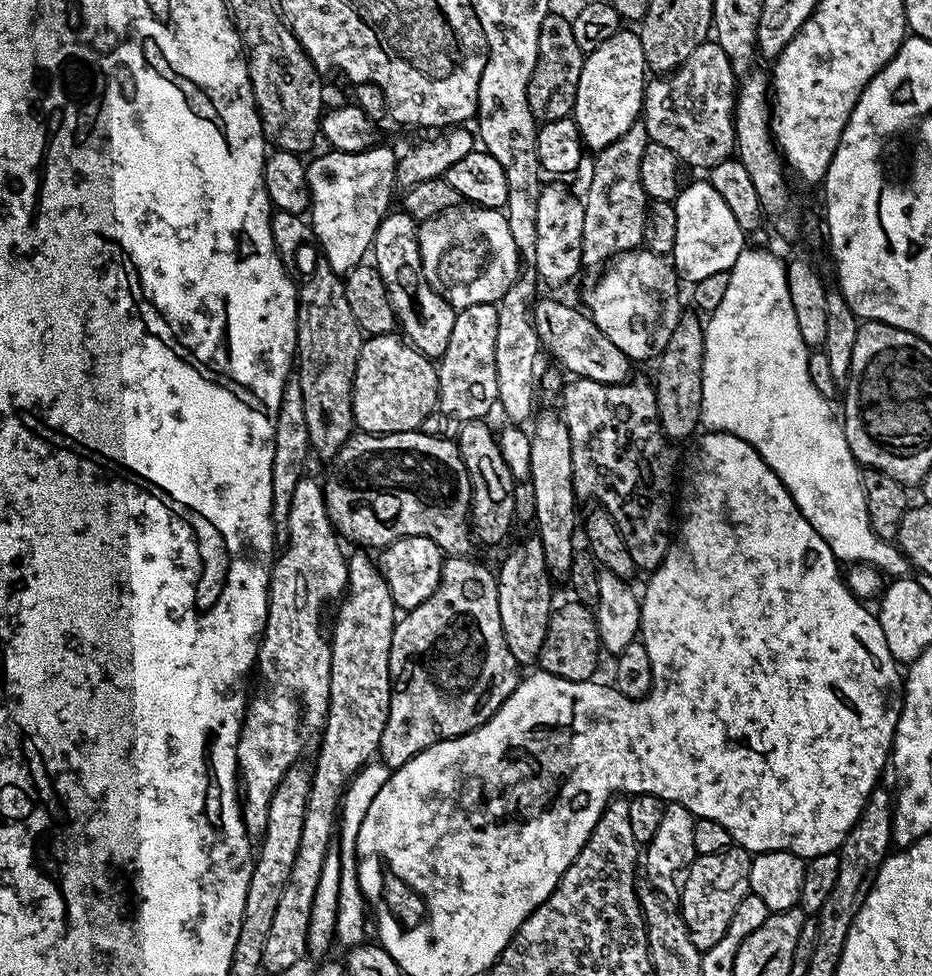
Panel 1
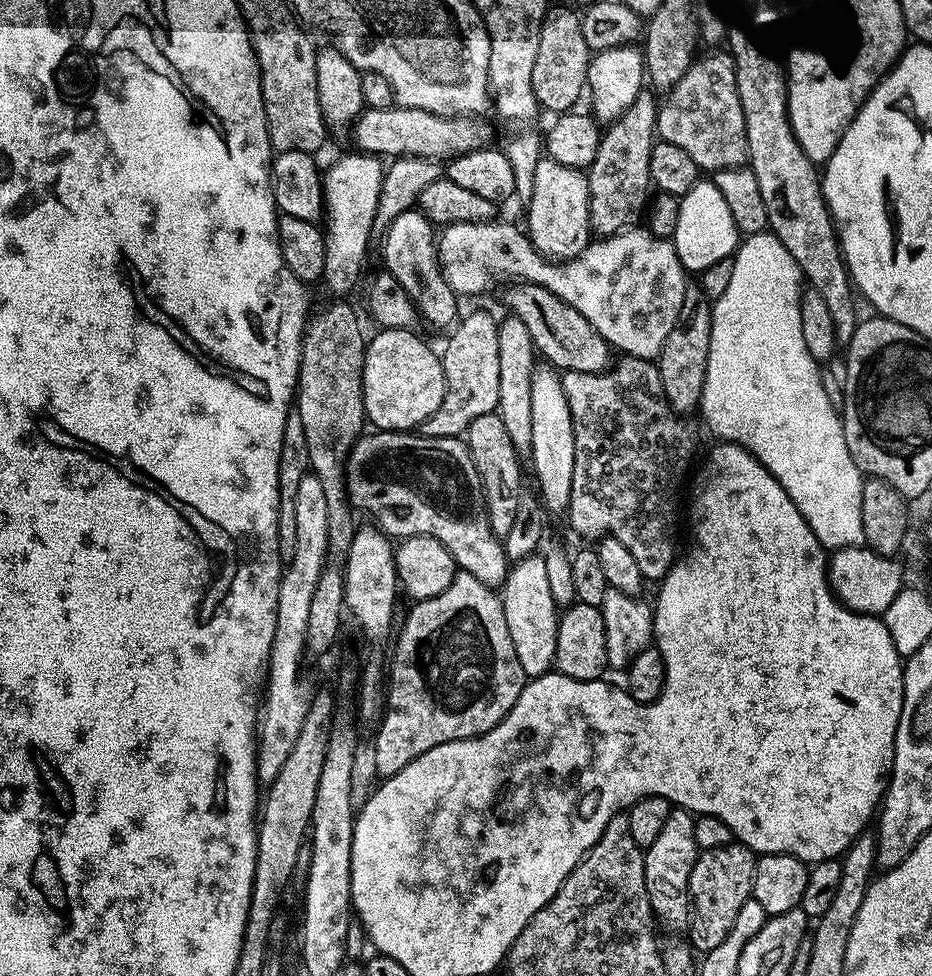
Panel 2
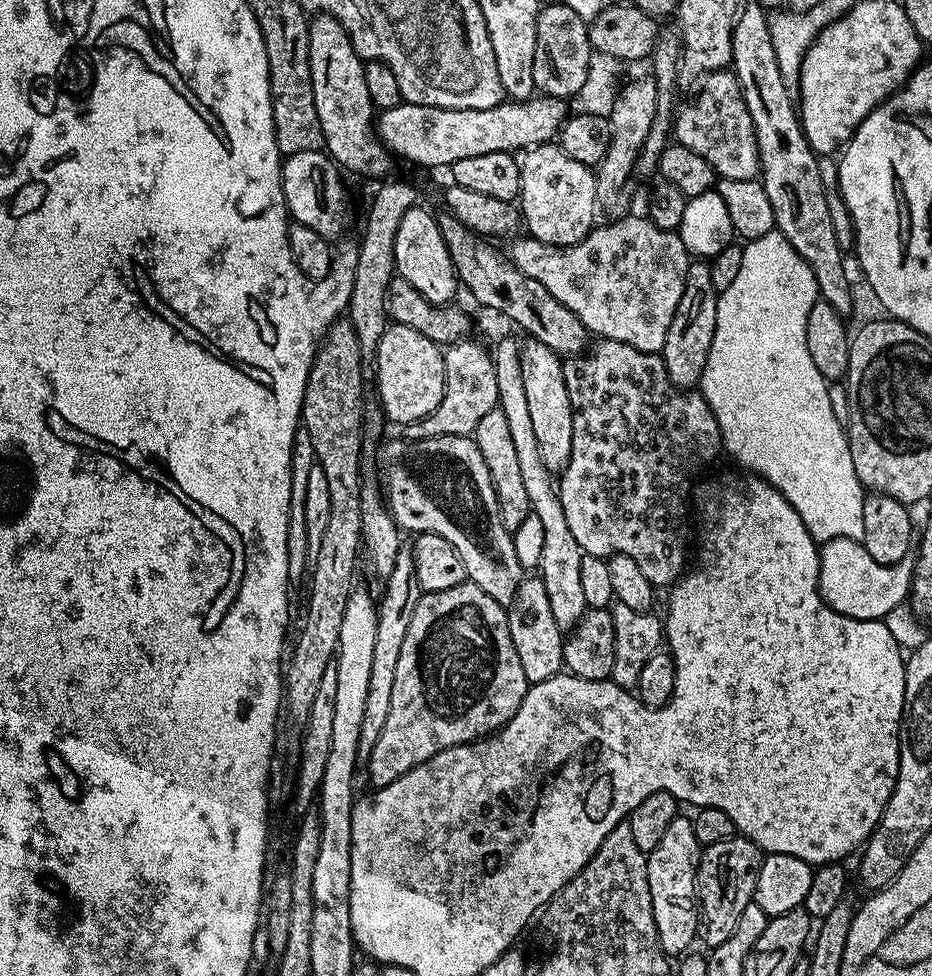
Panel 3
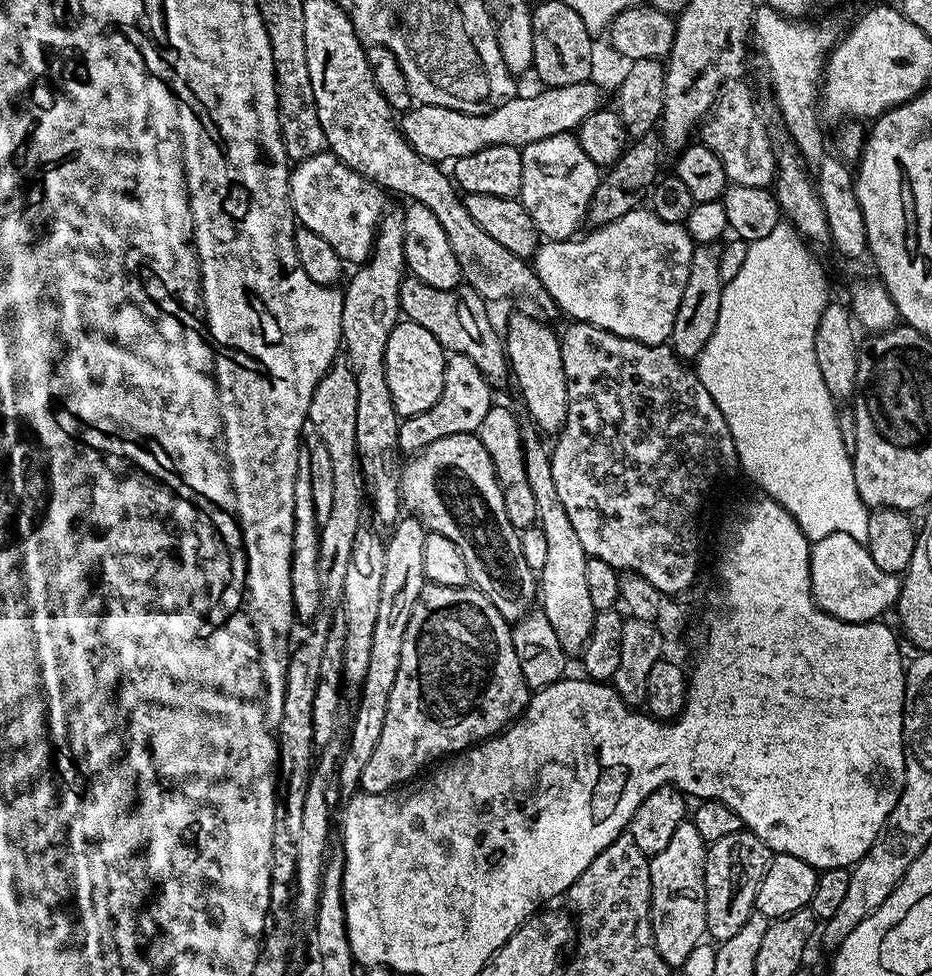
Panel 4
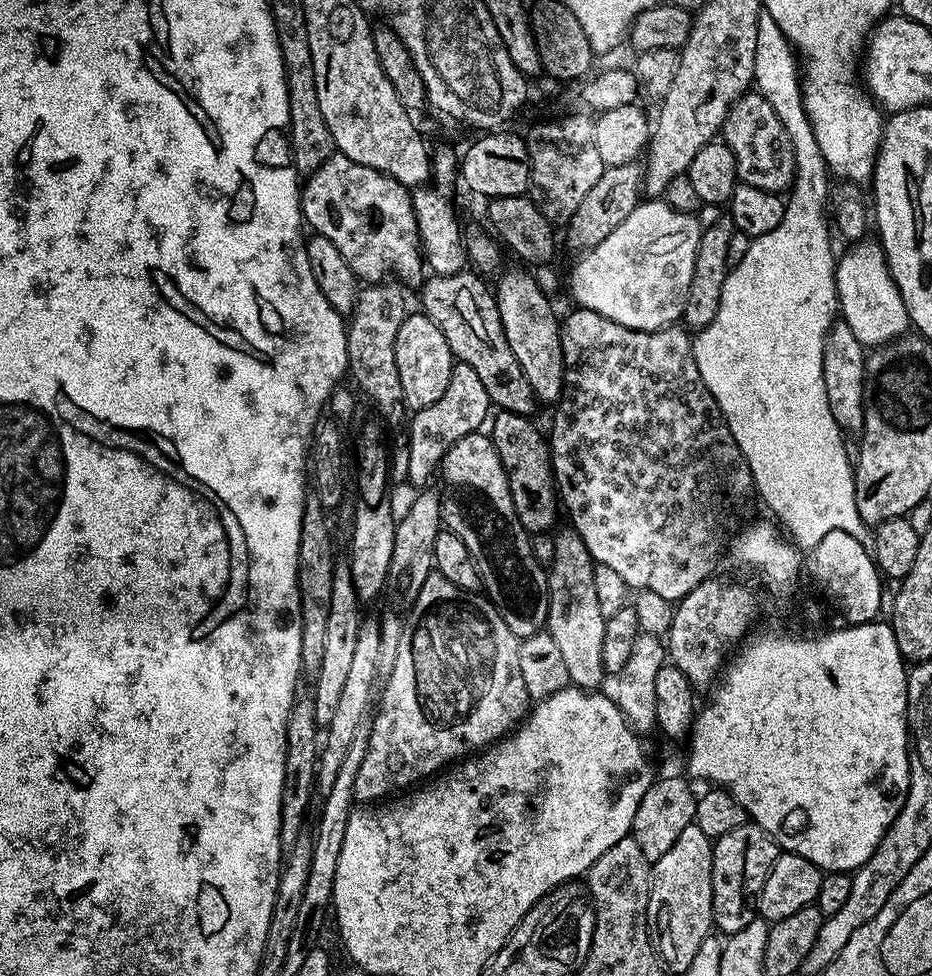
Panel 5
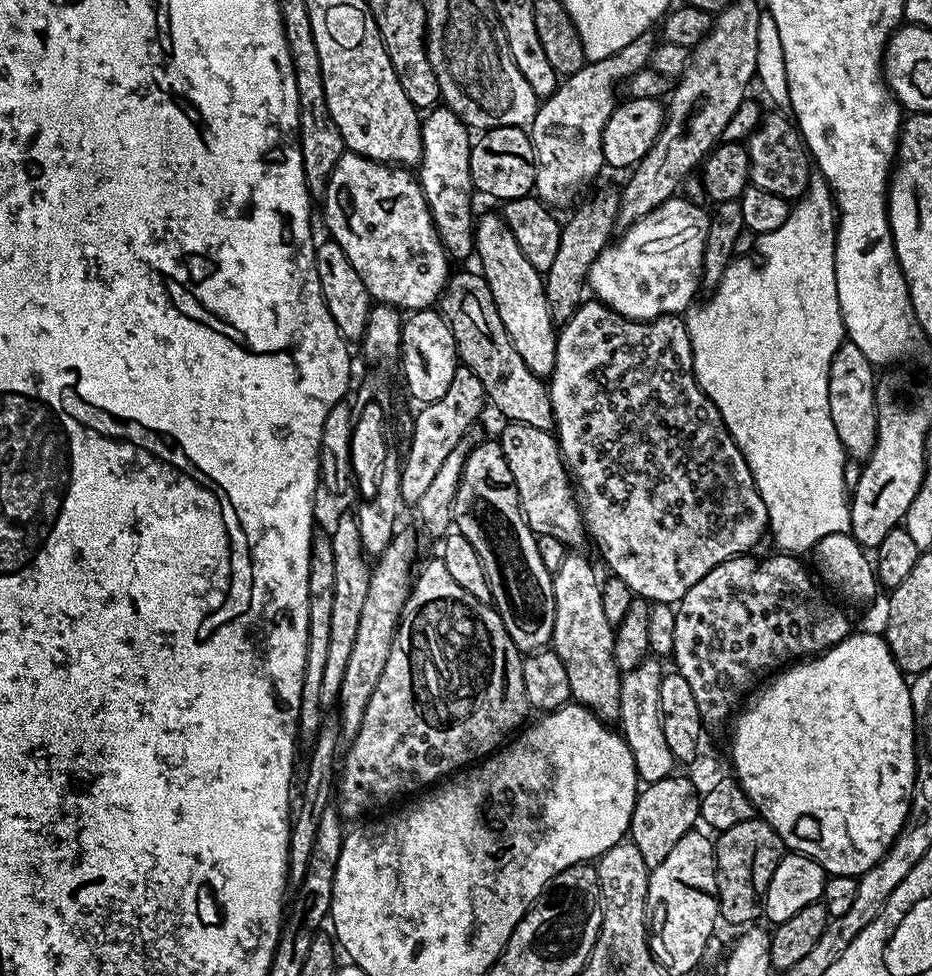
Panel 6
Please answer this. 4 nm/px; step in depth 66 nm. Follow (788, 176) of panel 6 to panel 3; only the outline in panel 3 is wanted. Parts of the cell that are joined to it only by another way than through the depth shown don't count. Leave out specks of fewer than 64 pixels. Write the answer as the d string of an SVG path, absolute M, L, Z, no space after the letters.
M721 70L710 72L703 77L700 93L681 107L674 116L674 140L675 143L686 146L686 150L694 150L715 170L719 179L756 180L760 175L760 155L758 154L758 142L754 134L754 122L750 118L750 110L746 110L746 102L742 98L742 90L735 72Z

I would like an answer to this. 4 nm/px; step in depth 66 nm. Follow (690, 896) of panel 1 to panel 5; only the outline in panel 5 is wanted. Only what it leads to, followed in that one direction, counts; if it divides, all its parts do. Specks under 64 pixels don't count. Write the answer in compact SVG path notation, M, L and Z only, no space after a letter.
M751 822L715 837L712 846L712 923L717 929L731 934L742 930L742 926L750 926L750 922L757 919L760 891L781 851L780 845L766 834L766 830Z

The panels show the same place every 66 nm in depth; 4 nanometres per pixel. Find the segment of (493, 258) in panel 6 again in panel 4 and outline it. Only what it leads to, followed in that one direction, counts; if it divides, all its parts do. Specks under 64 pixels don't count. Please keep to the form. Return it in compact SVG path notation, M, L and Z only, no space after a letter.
M520 310L508 320L508 333L503 333L504 349L508 351L508 366L514 377L514 384L520 387L520 396L524 399L524 408L533 425L541 433L559 433L566 422L568 405L568 383L562 366L560 336L552 333L543 319Z

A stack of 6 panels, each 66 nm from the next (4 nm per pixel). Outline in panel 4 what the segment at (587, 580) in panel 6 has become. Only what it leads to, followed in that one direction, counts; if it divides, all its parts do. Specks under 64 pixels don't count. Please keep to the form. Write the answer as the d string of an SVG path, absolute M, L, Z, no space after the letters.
M532 426L521 427L520 437L524 447L526 480L530 482L530 492L534 494L536 503L536 519L539 528L546 534L546 566L542 566L538 573L542 611L546 618L550 618L550 626L554 626L554 634L558 634L558 642L562 642L565 654L579 657L583 653L584 643L590 638L596 617L594 602L590 602L590 582L586 582L586 562L590 557L558 498L558 489L554 487L552 457L549 445L544 445L545 437Z

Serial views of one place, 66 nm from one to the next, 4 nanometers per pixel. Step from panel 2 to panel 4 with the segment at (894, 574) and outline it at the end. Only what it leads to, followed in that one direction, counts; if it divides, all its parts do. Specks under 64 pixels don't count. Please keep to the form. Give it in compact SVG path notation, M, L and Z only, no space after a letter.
M828 534L811 547L811 590L819 608L851 624L871 623L889 611L900 597L901 579L879 569L867 545L850 534Z

